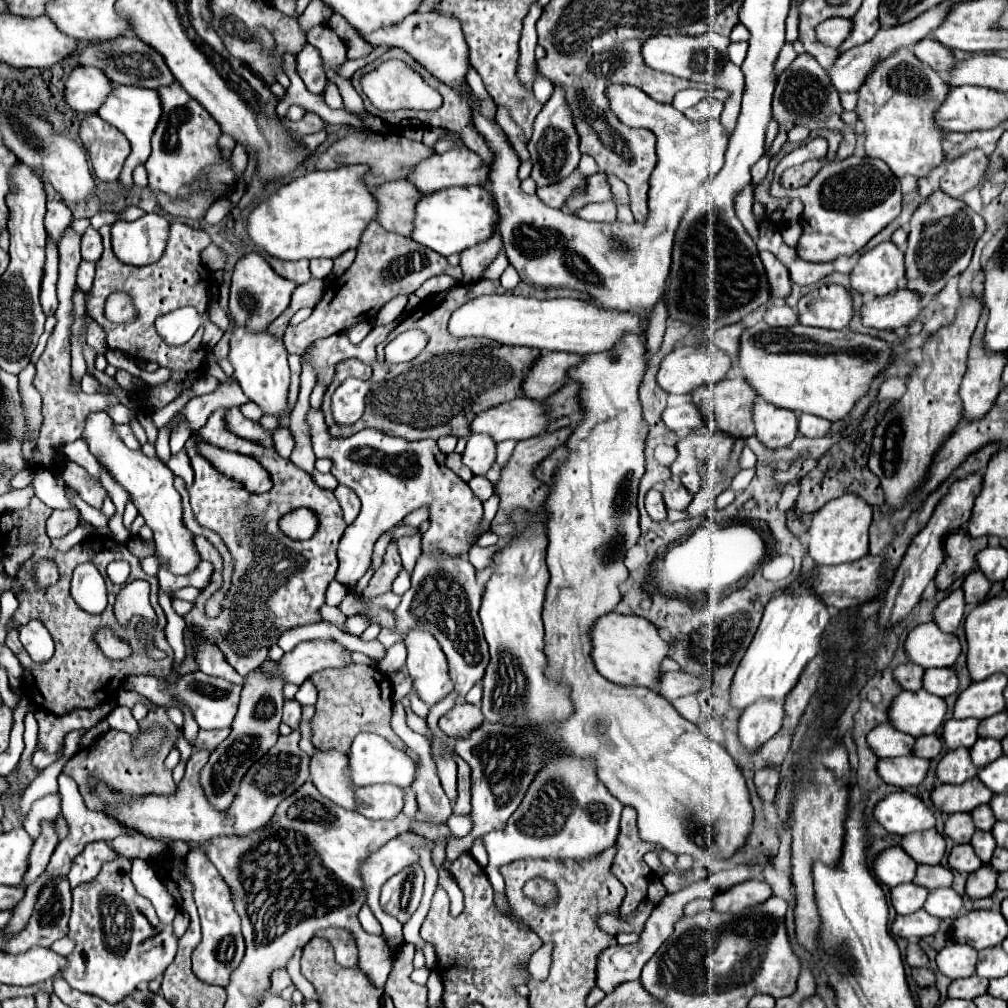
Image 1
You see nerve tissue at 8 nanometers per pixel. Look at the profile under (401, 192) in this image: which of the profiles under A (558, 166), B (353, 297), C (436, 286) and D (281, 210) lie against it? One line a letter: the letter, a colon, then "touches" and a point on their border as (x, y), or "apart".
A: apart
B: touches (391, 231)
C: apart
D: touches (376, 201)

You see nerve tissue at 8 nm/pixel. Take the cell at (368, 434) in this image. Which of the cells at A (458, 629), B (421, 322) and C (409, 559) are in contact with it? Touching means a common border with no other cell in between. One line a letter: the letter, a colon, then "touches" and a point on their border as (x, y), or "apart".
A: touches (444, 553)
B: touches (371, 427)
C: touches (421, 545)

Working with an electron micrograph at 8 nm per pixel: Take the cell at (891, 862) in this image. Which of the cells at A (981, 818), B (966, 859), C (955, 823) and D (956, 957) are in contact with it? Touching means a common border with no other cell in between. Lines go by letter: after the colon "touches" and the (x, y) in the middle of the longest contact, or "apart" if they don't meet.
A: apart
B: apart
C: apart
D: apart

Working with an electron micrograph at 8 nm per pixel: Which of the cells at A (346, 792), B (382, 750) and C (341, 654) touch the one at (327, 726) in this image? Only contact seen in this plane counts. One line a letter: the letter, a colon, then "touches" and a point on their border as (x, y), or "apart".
A: touches (333, 750)
B: touches (386, 739)
C: touches (328, 667)

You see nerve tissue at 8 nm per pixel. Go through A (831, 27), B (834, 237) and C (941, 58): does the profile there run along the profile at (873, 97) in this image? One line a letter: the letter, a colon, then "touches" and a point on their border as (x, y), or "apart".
A: apart
B: touches (882, 161)
C: touches (926, 64)

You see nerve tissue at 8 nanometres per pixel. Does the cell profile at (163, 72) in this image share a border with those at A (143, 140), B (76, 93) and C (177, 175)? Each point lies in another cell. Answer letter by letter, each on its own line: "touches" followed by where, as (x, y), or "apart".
A: touches (137, 86)
B: touches (100, 69)
C: touches (166, 85)

